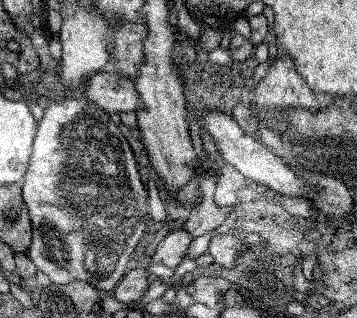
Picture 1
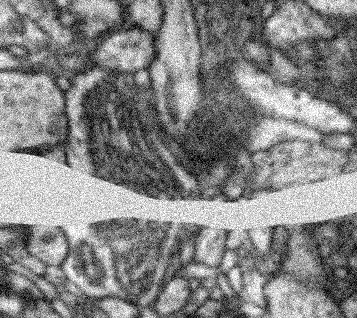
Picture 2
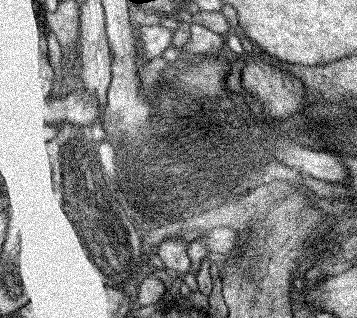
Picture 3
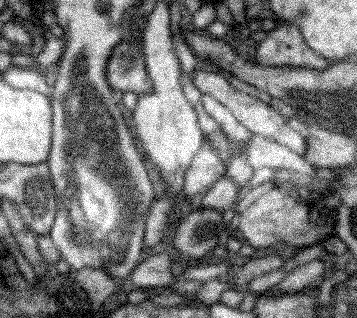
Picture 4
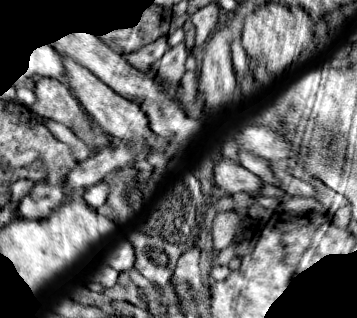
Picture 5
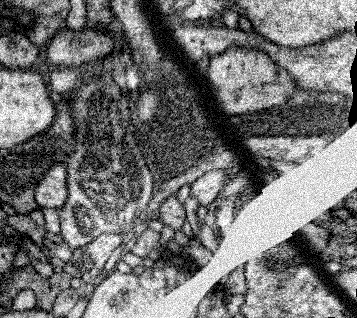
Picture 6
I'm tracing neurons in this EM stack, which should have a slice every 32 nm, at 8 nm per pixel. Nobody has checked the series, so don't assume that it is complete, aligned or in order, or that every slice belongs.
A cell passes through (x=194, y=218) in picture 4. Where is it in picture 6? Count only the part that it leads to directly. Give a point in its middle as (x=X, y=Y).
(x=170, y=213)

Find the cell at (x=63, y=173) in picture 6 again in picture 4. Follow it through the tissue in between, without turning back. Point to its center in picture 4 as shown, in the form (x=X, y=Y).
(x=31, y=188)

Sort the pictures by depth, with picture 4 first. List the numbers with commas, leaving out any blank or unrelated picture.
4, 1, 2, 3, 5, 6

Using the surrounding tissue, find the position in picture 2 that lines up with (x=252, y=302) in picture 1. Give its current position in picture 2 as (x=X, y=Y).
(x=297, y=286)

